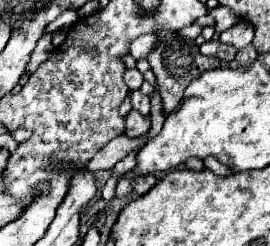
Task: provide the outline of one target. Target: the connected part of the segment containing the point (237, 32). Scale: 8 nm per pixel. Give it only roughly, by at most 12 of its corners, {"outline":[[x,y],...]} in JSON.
{"outline":[[237,22],[219,34],[219,42],[237,50],[251,44],[253,26]]}

